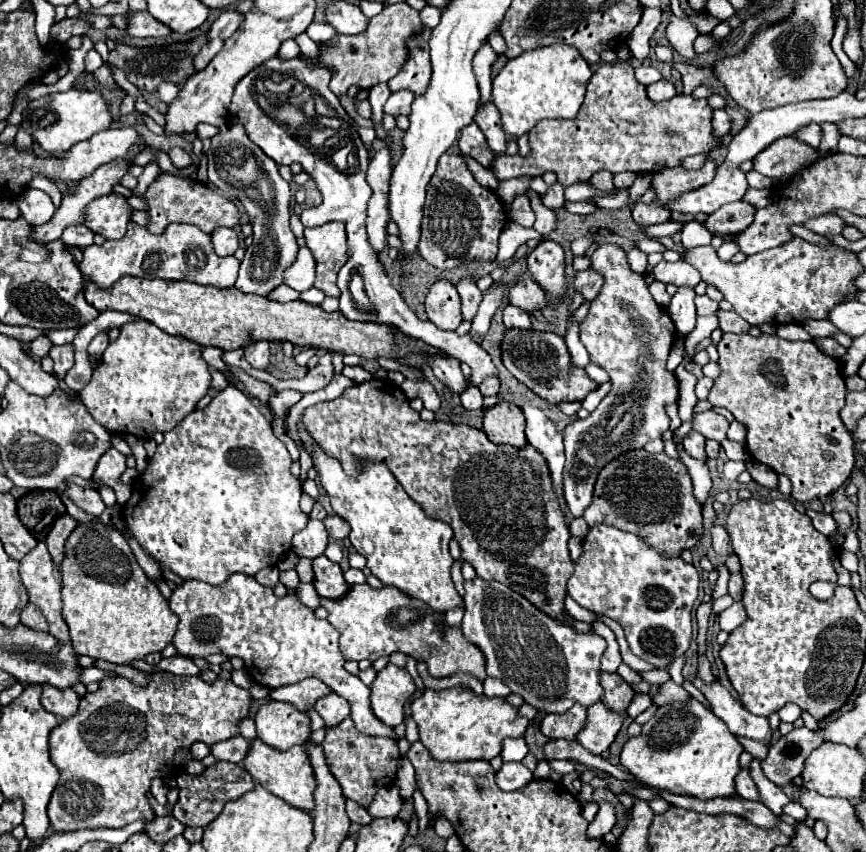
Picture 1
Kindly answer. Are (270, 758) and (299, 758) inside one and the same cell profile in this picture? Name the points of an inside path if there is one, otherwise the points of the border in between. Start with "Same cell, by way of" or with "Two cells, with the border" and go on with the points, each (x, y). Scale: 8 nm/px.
Same cell, by way of (284, 760)

